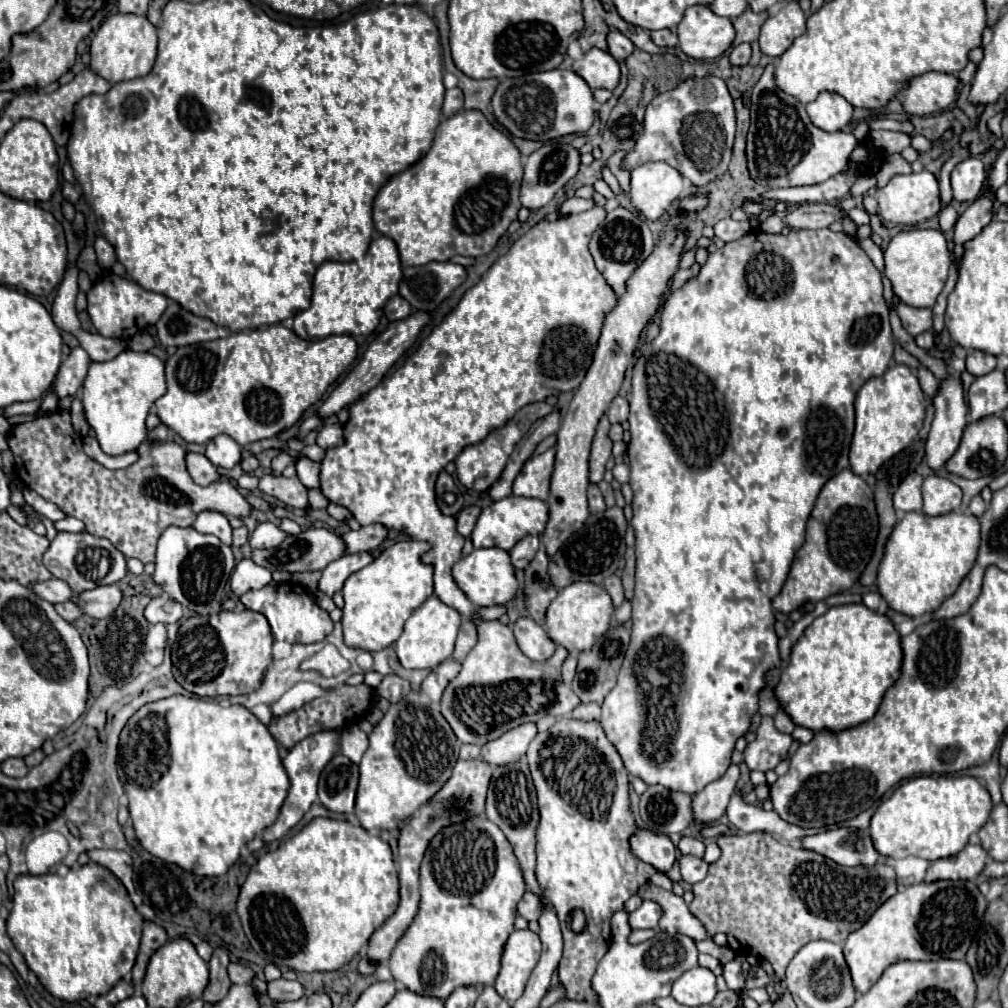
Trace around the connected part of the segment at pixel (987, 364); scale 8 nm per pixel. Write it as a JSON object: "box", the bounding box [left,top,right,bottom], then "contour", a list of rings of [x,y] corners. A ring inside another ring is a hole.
{"box":[966,351,996,377],"contour":[[[970,351],[966,357],[966,371],[972,373],[974,377],[986,375],[992,369],[996,369],[996,357],[984,351]]]}

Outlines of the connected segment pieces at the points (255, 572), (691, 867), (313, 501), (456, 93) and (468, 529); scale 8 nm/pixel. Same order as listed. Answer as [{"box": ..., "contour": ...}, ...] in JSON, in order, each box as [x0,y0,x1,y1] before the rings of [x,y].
[{"box":[230,559,272,595],"contour":[[[242,559],[232,577],[230,577],[230,587],[234,595],[244,595],[250,589],[262,589],[272,581],[272,573],[266,567],[256,565],[252,559]]]},{"box":[680,857,708,885],"contour":[[[682,857],[680,859],[680,871],[682,871],[682,877],[684,881],[688,881],[690,885],[702,881],[706,877],[706,871],[708,871],[708,863],[704,863],[704,859],[698,859],[698,857]]]},{"box":[308,489,330,509],"contour":[[[310,489],[308,491],[308,503],[312,509],[326,509],[330,501],[320,493],[320,489]]]},{"box":[442,87,464,117],"contour":[[[460,87],[448,89],[448,91],[446,91],[446,99],[444,99],[444,107],[442,107],[444,117],[450,117],[450,115],[454,115],[454,113],[462,111],[462,105],[464,105],[462,89],[460,89]]]},{"box":[456,505,480,537],"contour":[[[470,505],[466,507],[464,511],[460,511],[456,523],[458,523],[458,531],[464,535],[464,537],[470,537],[474,525],[476,525],[476,519],[480,515],[480,507],[478,505]]]}]

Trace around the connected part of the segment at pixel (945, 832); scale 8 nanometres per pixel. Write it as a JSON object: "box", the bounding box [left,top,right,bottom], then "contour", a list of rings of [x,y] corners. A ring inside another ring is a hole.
{"box":[870,777,992,859],"contour":[[[912,777],[904,781],[894,793],[882,801],[882,805],[876,809],[872,821],[870,821],[870,835],[874,839],[874,847],[878,847],[878,853],[882,853],[888,859],[902,859],[902,857],[922,857],[922,859],[940,859],[940,857],[952,857],[962,847],[968,845],[968,839],[972,833],[976,833],[988,819],[992,811],[992,799],[984,783],[980,783],[976,777]]]}

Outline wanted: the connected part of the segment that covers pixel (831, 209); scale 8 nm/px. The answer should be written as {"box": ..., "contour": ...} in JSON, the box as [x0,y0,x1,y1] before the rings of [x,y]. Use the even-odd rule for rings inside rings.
{"box":[782,203,844,229],"contour":[[[804,203],[782,217],[784,225],[788,225],[790,229],[822,229],[842,219],[844,211],[828,203]]]}

